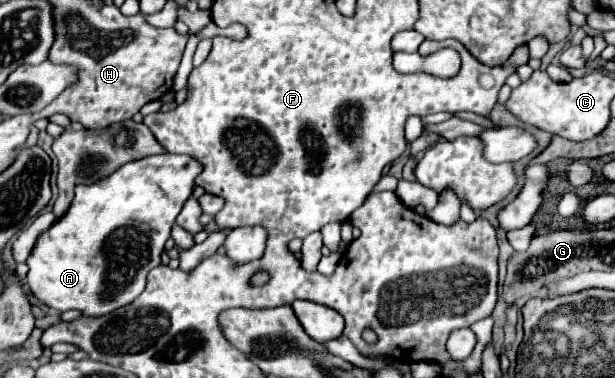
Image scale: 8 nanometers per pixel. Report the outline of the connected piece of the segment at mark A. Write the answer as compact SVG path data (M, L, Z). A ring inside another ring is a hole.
M151 155L137 159L115 171L109 179L93 185L75 187L75 199L67 213L43 231L27 259L27 285L31 293L47 307L57 311L77 309L85 317L109 315L119 307L133 303L147 285L147 273L161 263L161 251L171 237L171 227L181 213L183 203L193 193L193 181L201 173L201 165L189 155Z

